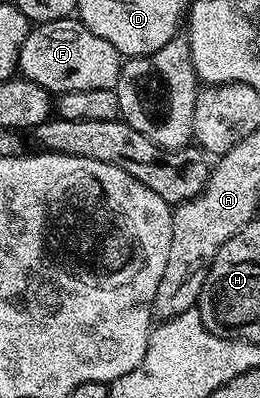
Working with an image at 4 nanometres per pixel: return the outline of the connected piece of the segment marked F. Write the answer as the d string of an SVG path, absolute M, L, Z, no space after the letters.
M68 17L40 23L28 30L25 45L21 45L17 71L22 78L60 96L85 89L113 89L123 64L119 51L105 37L97 37L78 18Z

